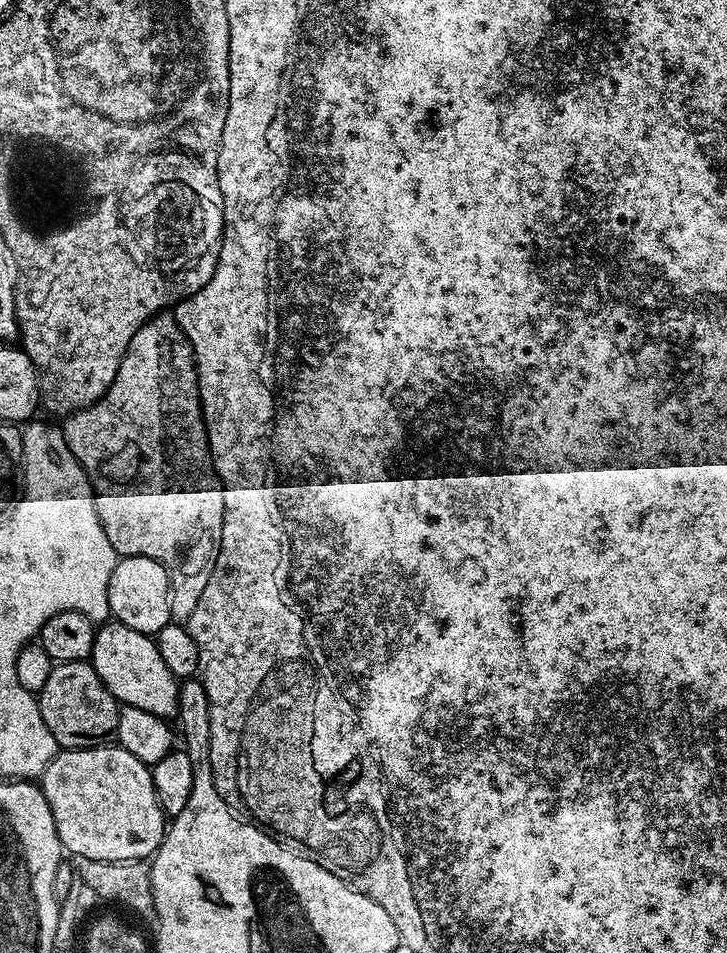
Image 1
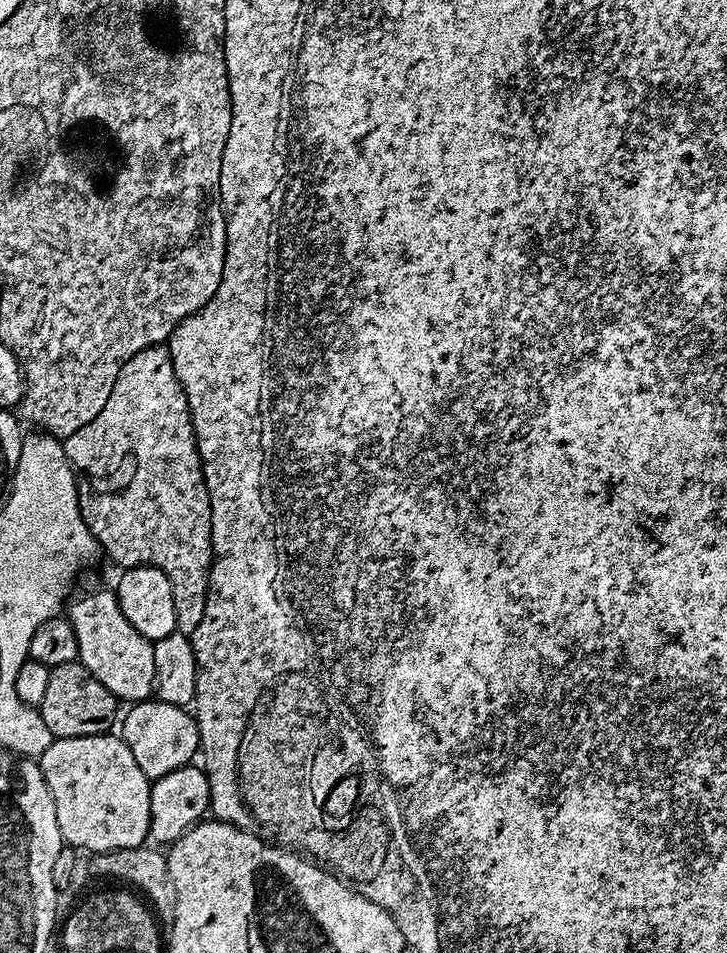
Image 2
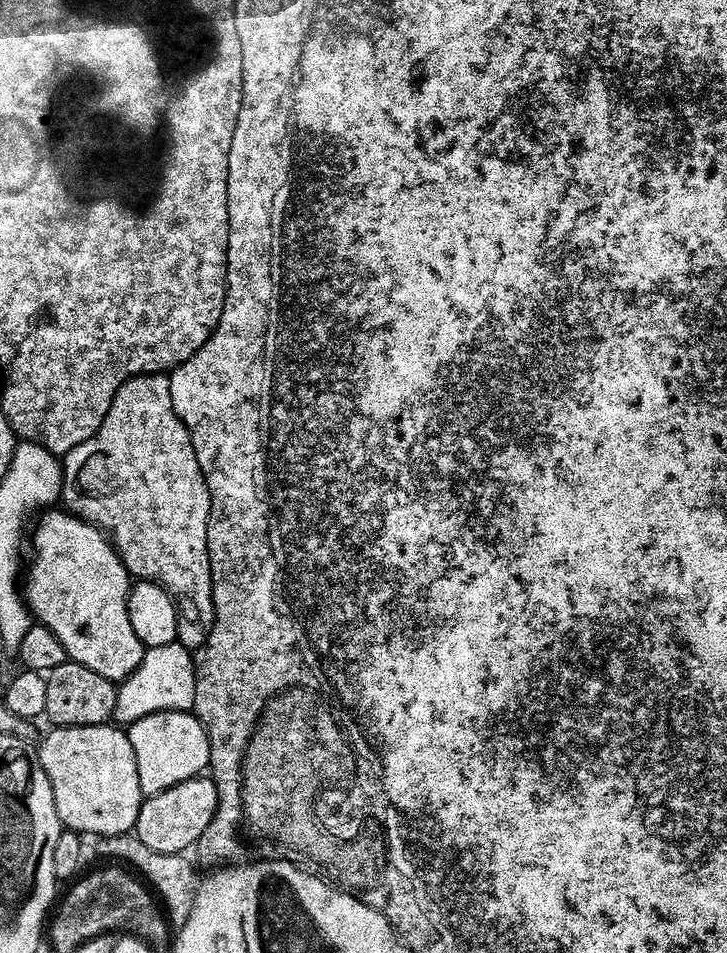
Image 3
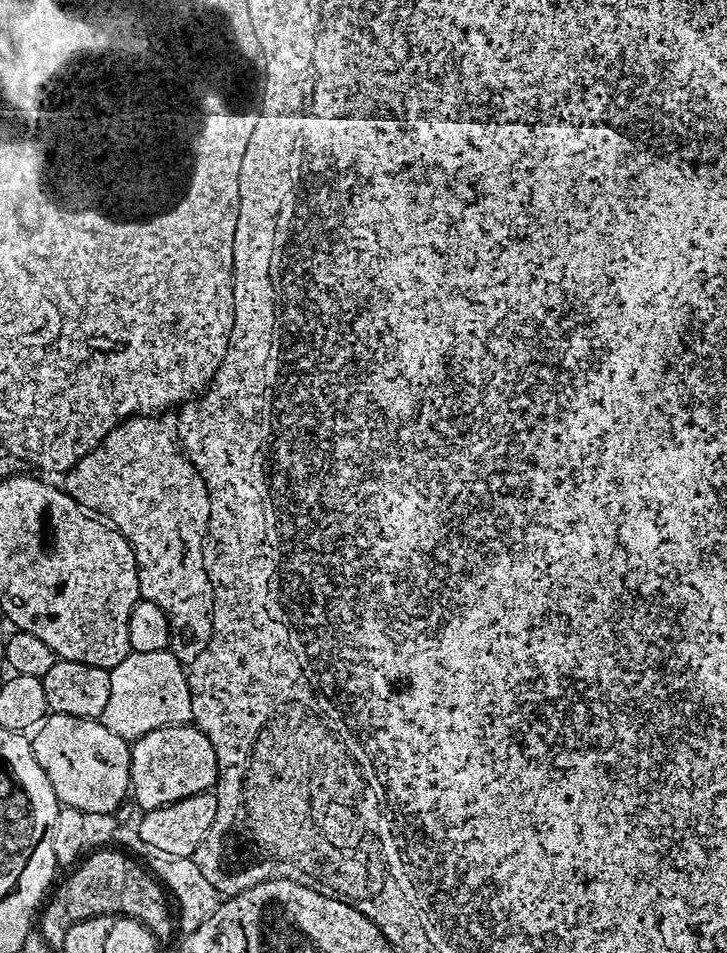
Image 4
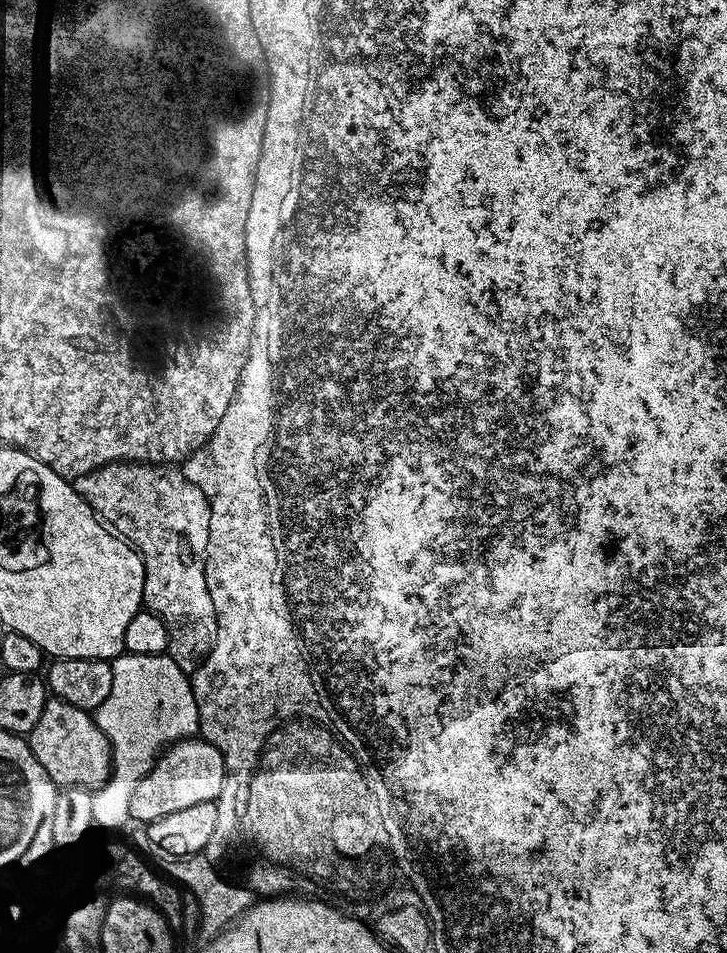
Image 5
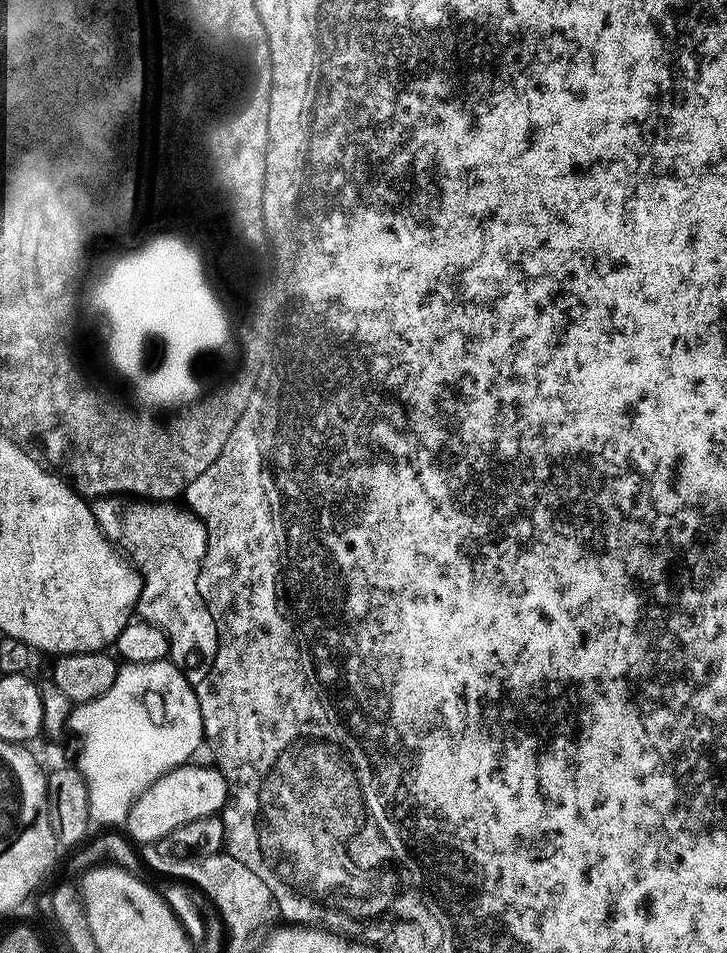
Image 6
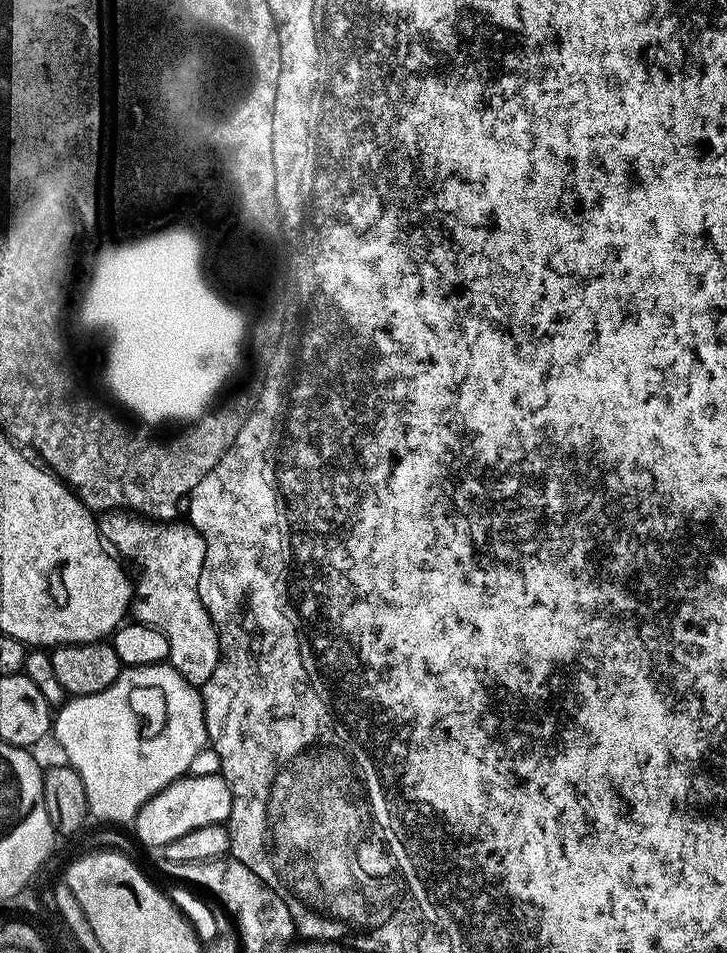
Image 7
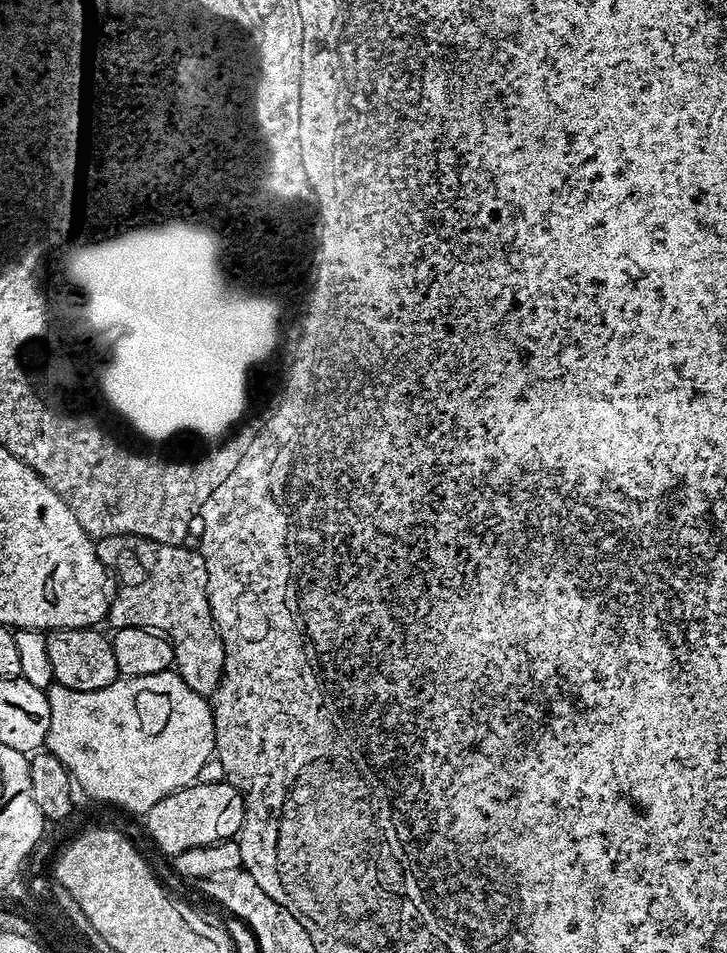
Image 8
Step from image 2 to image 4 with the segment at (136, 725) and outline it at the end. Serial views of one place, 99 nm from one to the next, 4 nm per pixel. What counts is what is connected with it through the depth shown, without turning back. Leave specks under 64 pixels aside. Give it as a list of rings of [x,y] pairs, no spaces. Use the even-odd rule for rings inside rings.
[[[191,723],[171,724],[165,728],[150,730],[131,741],[130,747],[130,796],[131,799],[136,799],[137,806],[144,812],[209,791],[215,785],[214,746],[210,746],[206,734],[202,734]]]

